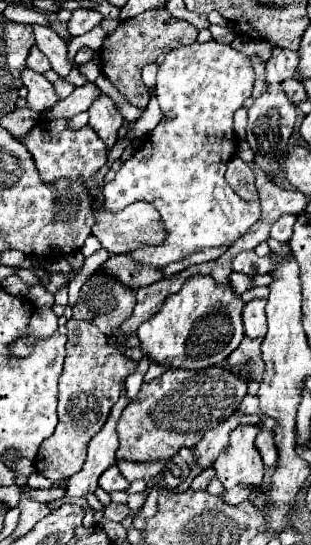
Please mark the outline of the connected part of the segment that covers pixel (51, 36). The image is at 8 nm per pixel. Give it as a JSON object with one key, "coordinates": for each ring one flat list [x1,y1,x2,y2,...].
{"coordinates":[[31,25,31,27,35,33,39,51,43,51,49,57,53,71,65,77,73,69,73,63,67,61,67,43,47,25]]}

